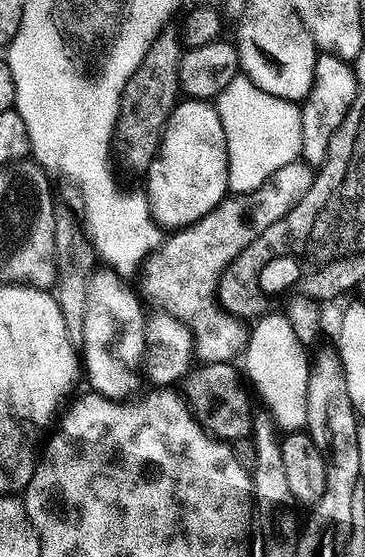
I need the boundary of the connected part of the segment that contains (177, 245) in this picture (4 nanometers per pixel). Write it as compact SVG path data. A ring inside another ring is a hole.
M298 161L295 163L288 163L283 169L279 169L273 176L270 177L268 183L265 183L259 189L254 191L242 191L240 193L229 193L226 194L225 198L222 199L219 205L215 205L215 209L211 213L207 213L201 218L198 223L194 223L192 227L182 227L180 229L174 230L173 235L164 240L161 246L157 248L156 251L150 254L149 258L145 260L143 264L143 270L140 272L139 280L141 279L141 287L139 286L139 291L146 300L150 299L154 304L154 308L163 310L167 312L171 317L178 319L184 327L191 333L193 338L193 353L194 356L201 363L228 363L230 361L236 360L244 352L245 347L249 343L249 333L250 328L246 326L241 319L236 315L232 315L230 311L226 311L224 307L218 302L217 299L217 283L221 280L221 274L227 269L227 265L231 261L235 261L235 257L239 257L239 253L243 253L243 249L247 249L247 245L251 245L251 241L255 241L255 237L259 237L259 233L263 233L263 229L269 228L271 225L275 225L275 221L279 221L287 213L291 213L291 209L295 206L299 200L303 197L303 193L307 193L311 189L313 184L313 176L315 174L314 168L310 167L308 163L304 161Z

